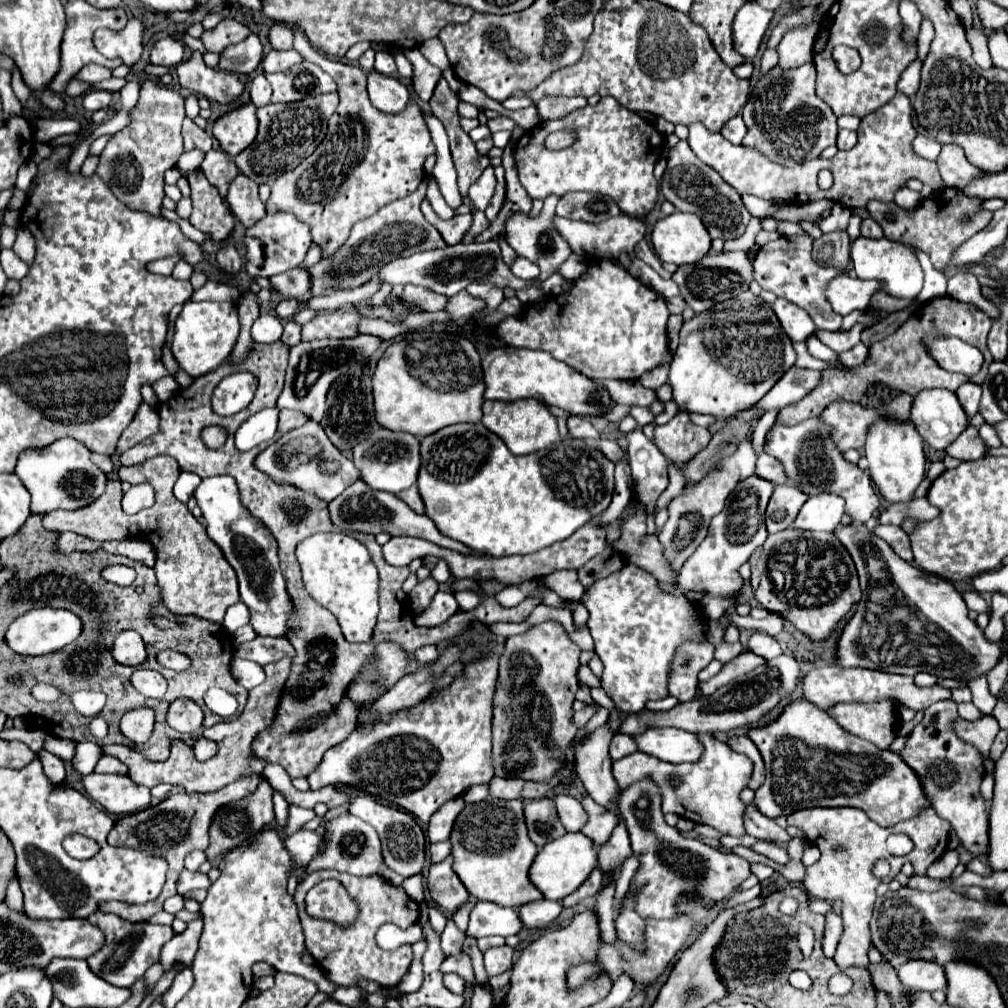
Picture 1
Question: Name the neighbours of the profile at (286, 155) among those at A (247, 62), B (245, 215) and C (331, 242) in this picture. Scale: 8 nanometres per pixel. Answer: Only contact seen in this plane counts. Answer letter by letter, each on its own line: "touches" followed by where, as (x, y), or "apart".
A: apart
B: touches (249, 177)
C: touches (316, 146)

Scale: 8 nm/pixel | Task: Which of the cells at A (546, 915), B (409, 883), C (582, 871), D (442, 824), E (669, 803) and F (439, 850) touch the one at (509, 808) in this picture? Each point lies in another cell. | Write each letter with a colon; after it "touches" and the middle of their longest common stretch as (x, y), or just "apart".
A: touches (527, 903)
B: apart
C: touches (529, 877)
D: touches (454, 820)
E: apart
F: touches (450, 846)

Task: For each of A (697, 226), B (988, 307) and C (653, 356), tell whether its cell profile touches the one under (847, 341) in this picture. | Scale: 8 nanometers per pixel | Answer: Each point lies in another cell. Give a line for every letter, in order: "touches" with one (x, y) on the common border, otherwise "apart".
A: apart
B: apart
C: apart

